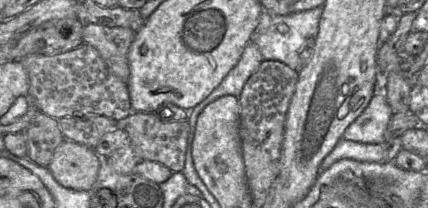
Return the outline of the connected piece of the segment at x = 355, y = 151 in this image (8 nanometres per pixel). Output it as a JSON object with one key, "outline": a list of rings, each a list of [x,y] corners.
{"outline":[[[341,138],[332,151],[322,160],[320,171],[329,168],[333,163],[342,159],[370,163],[383,162],[384,150],[382,144],[365,144]]]}

